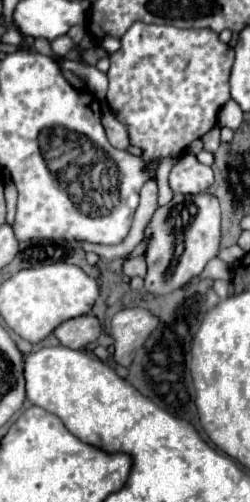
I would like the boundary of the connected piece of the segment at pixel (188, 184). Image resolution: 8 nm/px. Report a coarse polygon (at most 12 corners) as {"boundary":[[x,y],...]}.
{"boundary":[[186,153],[170,171],[170,187],[184,195],[204,193],[212,169]]}

